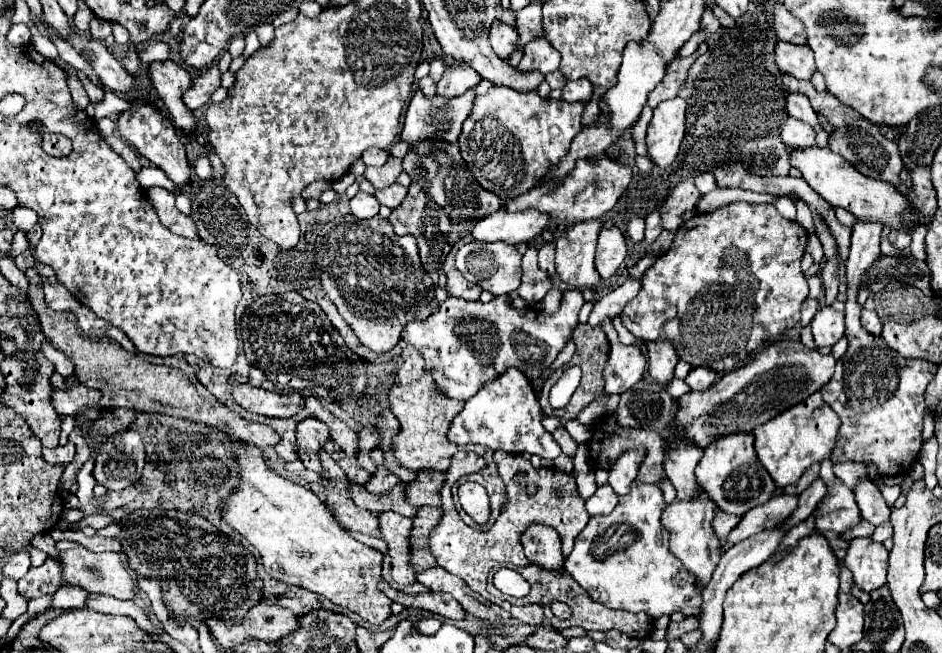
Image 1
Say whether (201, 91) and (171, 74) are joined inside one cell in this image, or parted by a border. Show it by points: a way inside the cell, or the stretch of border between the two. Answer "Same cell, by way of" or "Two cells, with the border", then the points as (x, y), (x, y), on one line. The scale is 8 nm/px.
Two cells, with the border (194, 79), (193, 86), (188, 91), (185, 91), (183, 95), (185, 105), (191, 111), (194, 111)

